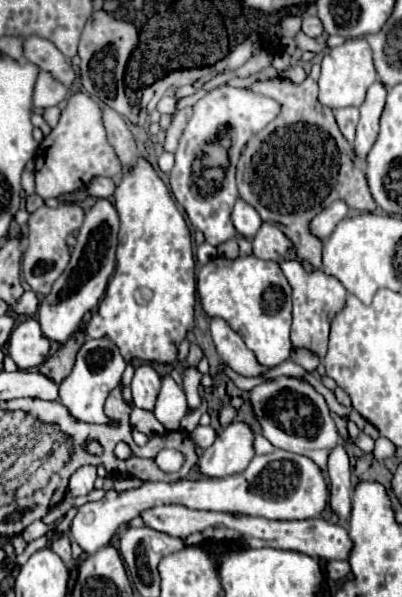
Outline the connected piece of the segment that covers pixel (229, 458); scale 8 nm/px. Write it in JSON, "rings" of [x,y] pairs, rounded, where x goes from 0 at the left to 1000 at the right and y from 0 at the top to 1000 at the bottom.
{"rings":[[[602,707],[572,710],[557,724],[542,727],[537,740],[507,754],[493,771],[493,791],[522,801],[597,794],[612,787],[627,764],[632,750],[622,714]]]}

